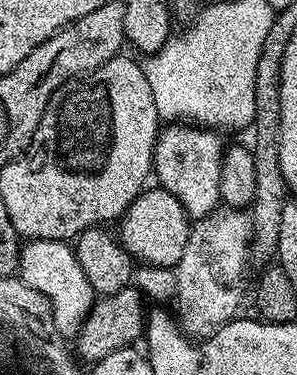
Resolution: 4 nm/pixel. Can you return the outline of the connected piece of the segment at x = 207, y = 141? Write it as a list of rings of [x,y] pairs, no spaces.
[[[170,124],[159,133],[154,146],[153,177],[158,177],[157,185],[172,192],[180,200],[191,219],[199,220],[214,213],[222,202],[222,159],[224,157],[223,135],[213,128],[203,128],[197,124]]]

